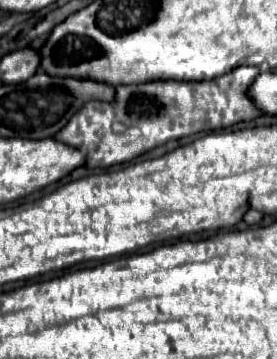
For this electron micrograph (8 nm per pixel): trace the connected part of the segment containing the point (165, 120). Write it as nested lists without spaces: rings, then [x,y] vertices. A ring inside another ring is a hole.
[[[241,66],[223,78],[211,82],[149,82],[135,86],[119,86],[115,104],[91,100],[75,118],[67,122],[53,138],[85,152],[87,168],[109,168],[113,164],[129,162],[135,156],[153,150],[169,140],[179,140],[197,132],[219,130],[241,120],[261,116],[261,112],[247,98],[247,88],[259,74],[257,68]],[[115,108],[115,134],[113,134]]]

